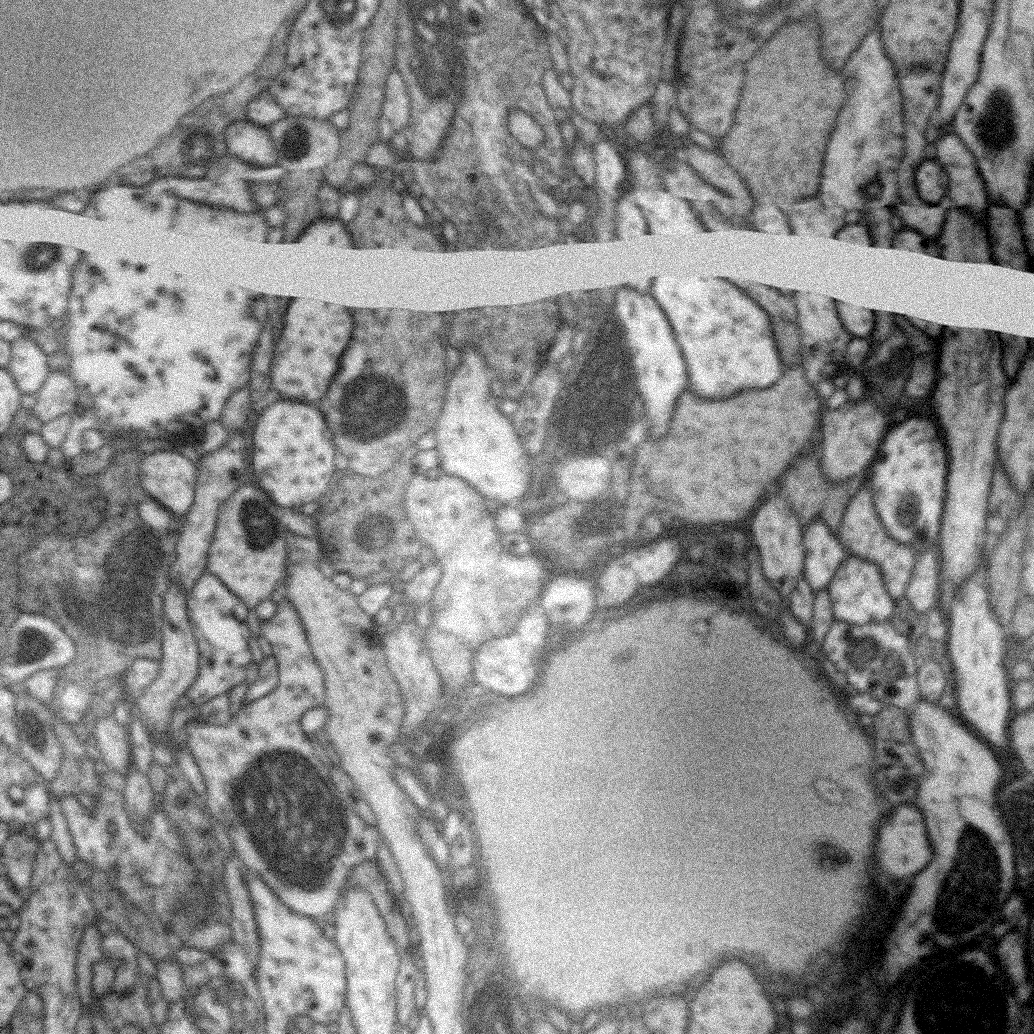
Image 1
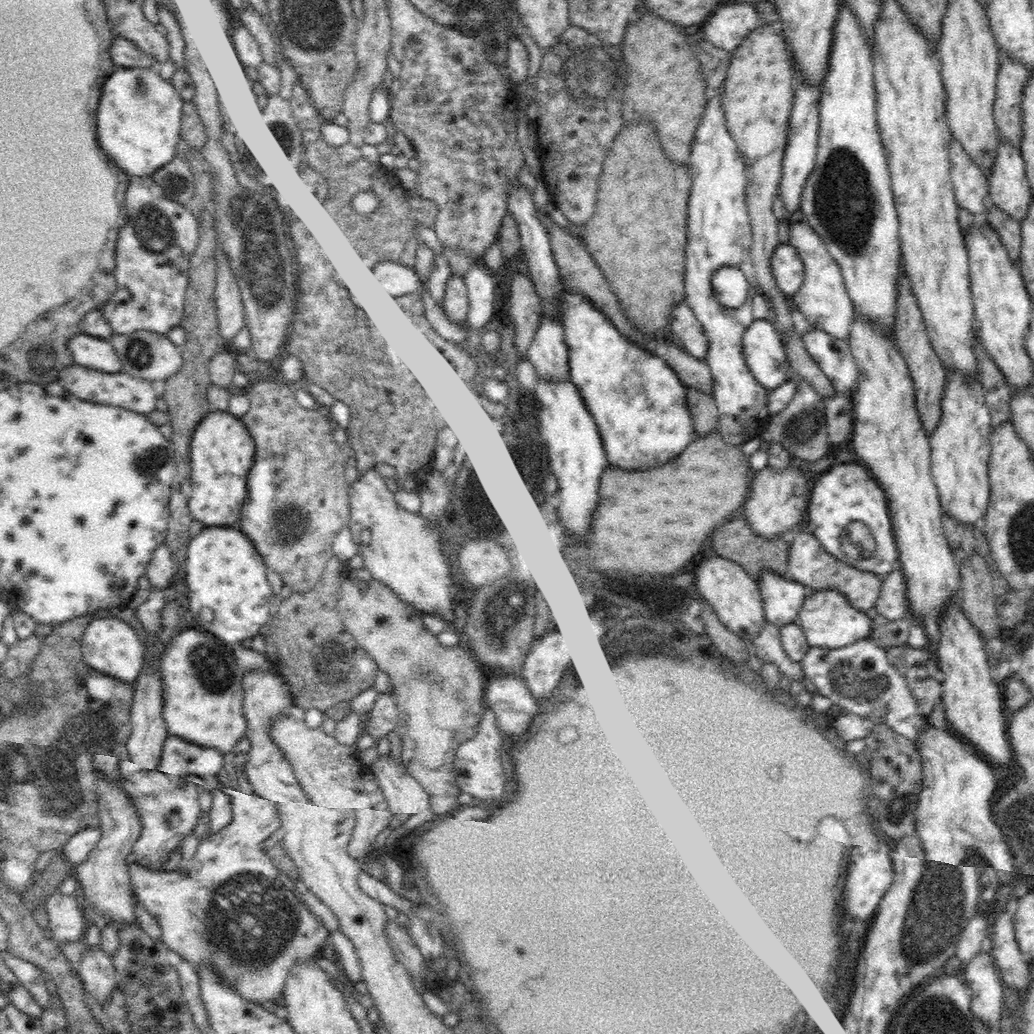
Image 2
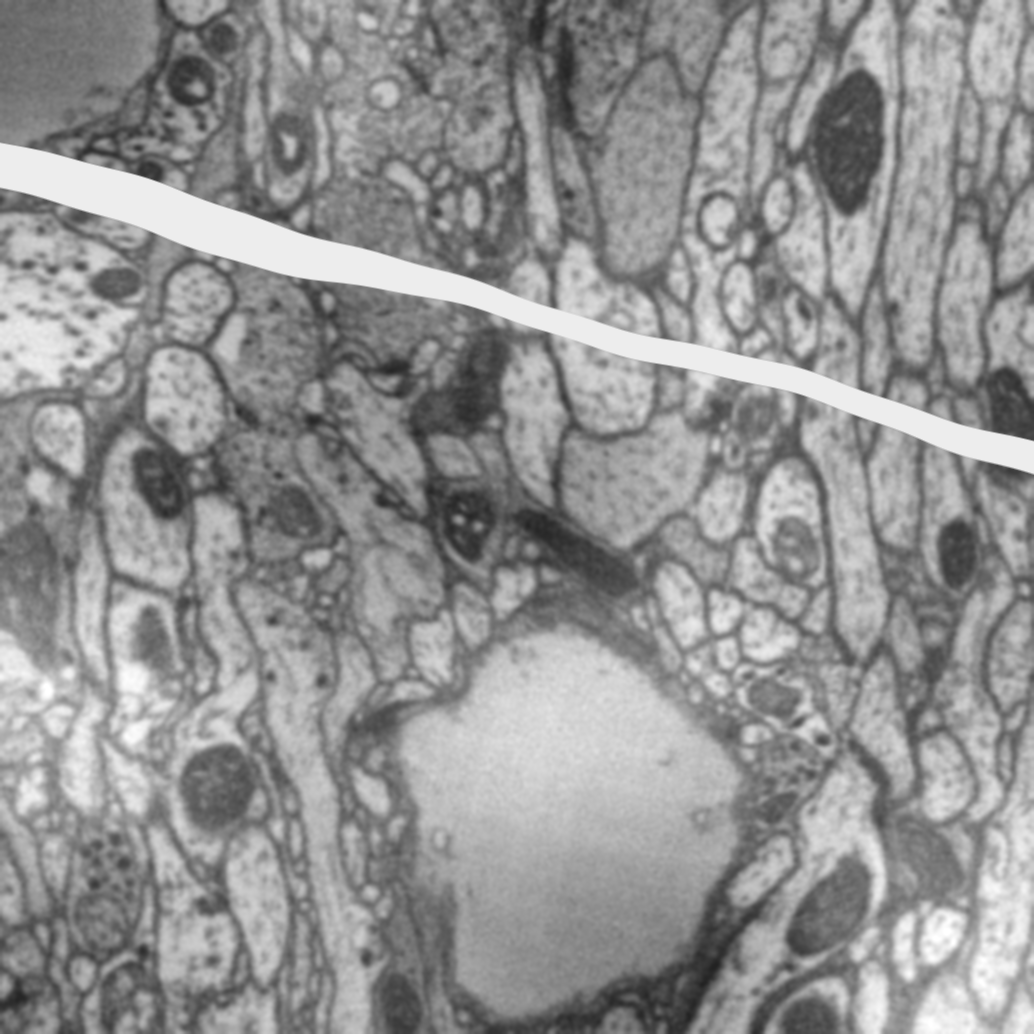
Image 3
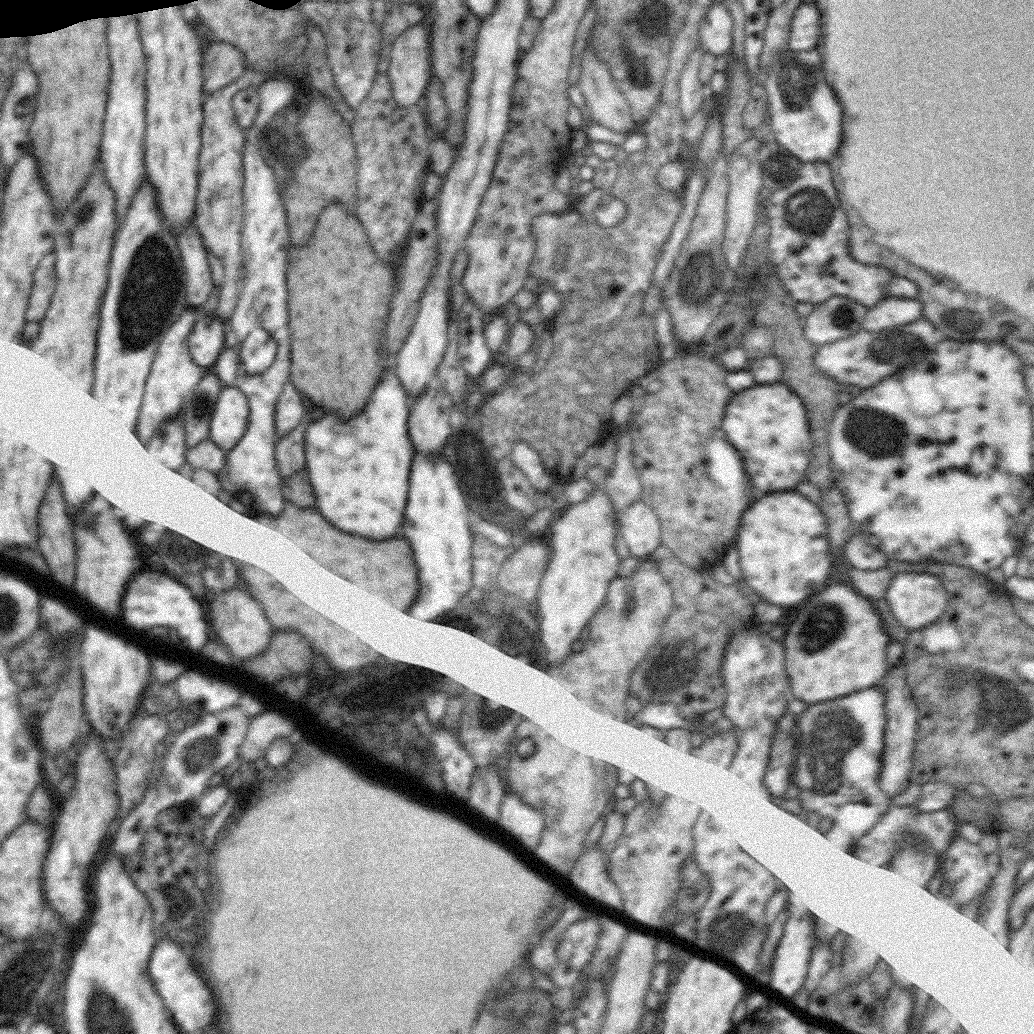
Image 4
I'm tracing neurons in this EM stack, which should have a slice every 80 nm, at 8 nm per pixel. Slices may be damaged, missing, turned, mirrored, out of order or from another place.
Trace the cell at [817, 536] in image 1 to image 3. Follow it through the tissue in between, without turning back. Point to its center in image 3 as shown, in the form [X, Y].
[724, 612]

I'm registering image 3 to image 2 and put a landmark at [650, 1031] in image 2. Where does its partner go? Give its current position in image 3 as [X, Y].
[542, 960]

